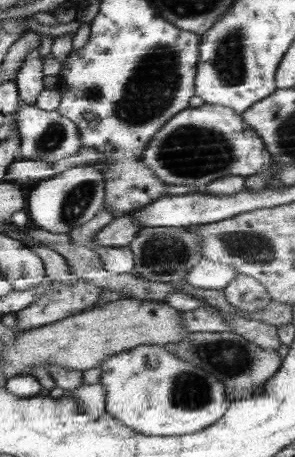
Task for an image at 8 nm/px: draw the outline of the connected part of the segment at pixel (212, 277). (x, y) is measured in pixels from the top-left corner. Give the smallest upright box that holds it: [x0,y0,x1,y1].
[185,261,238,290]

